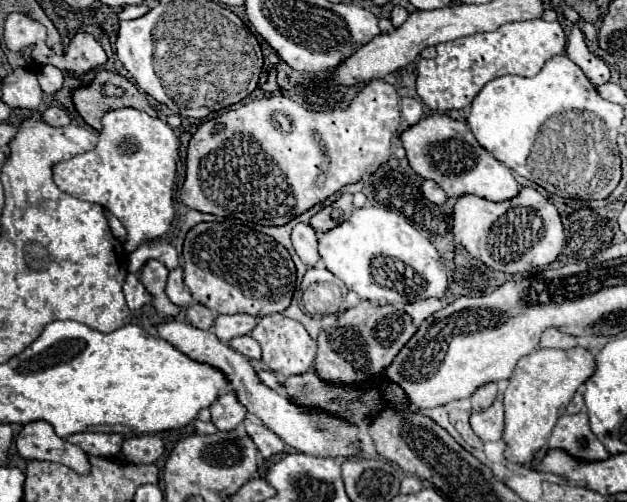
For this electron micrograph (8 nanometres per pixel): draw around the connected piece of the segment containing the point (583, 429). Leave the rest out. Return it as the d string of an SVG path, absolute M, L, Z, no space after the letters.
M585 412L573 416L561 416L549 438L549 448L563 448L579 460L605 460L609 452L597 440L589 428L589 416Z

